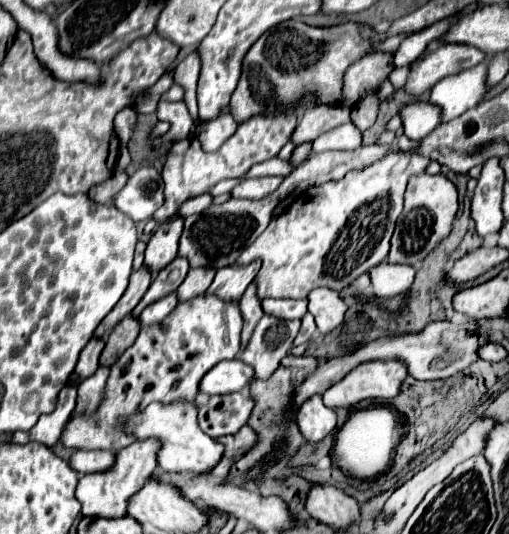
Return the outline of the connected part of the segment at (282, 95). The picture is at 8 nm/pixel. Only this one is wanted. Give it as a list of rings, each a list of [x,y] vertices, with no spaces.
[[[286,20],[264,32],[246,54],[238,88],[232,94],[232,116],[236,124],[242,124],[242,120],[250,120],[250,116],[256,114],[276,116],[280,108],[282,114],[286,114],[306,96],[312,96],[318,106],[348,106],[342,92],[346,70],[370,52],[394,54],[404,38],[408,38],[408,34],[372,42],[362,38],[360,24],[354,22],[316,28],[300,20]]]

